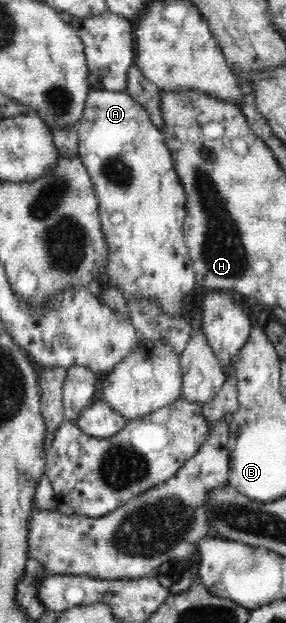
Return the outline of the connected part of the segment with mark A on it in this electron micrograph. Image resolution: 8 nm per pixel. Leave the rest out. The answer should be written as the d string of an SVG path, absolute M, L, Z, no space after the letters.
M91 89L78 125L79 157L86 166L99 201L104 242L108 248L108 283L104 287L120 288L126 301L144 298L158 302L163 313L182 317L184 299L197 283L184 236L187 216L186 192L179 180L169 147L164 143L148 112L125 91Z

